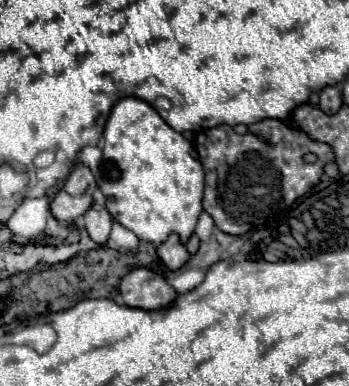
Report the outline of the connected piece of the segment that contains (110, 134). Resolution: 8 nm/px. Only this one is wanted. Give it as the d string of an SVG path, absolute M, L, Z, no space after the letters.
M136 97L120 99L106 123L104 129L104 159L100 165L98 187L106 197L106 209L110 211L112 219L118 221L122 227L136 233L140 241L148 241L160 245L168 239L170 233L176 233L182 243L190 239L196 229L198 217L202 213L202 193L204 193L204 169L202 163L192 153L194 147L182 133L174 131L166 125L166 121L156 113L152 105Z

